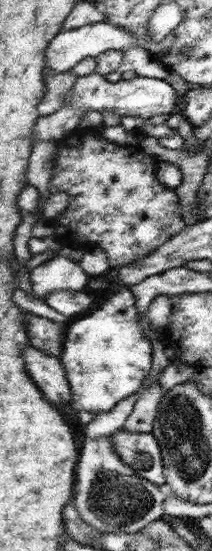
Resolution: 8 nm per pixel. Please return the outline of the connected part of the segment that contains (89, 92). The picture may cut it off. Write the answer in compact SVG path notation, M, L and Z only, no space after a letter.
M96 71L88 75L77 76L75 84L70 91L69 99L56 113L49 116L41 116L38 123L38 138L58 139L59 141L72 133L79 131L79 123L84 114L96 111L102 113L112 113L120 117L128 115L139 116L148 121L151 117L166 115L170 117L174 107L178 104L178 98L183 89L176 88L167 80L153 77L140 76L134 79L121 79L115 83L108 81L103 75Z

